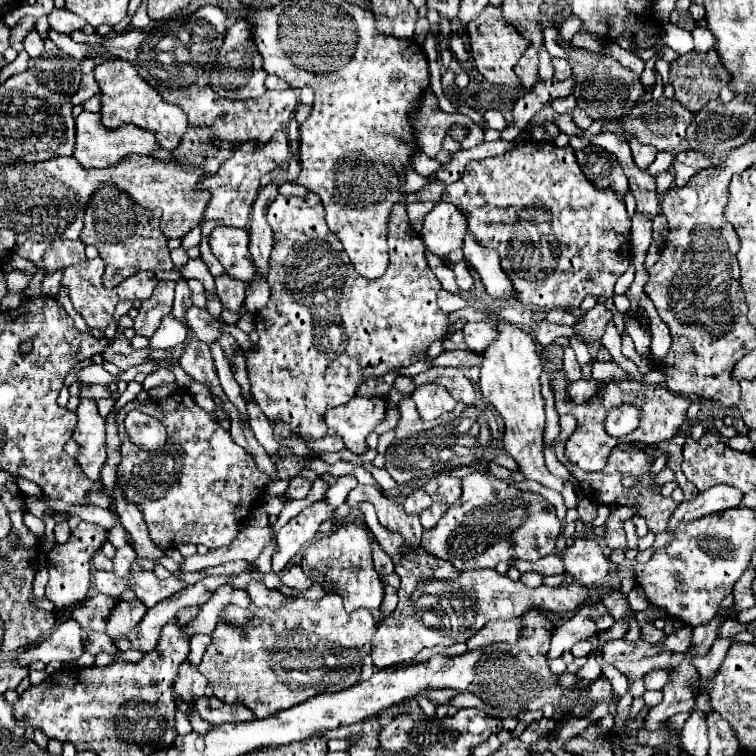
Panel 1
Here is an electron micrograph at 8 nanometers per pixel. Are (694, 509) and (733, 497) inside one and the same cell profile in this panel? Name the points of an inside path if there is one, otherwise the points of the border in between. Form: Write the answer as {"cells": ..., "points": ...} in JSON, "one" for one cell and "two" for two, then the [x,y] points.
{"cells":"one","points":[[701,510],[717,494]]}

